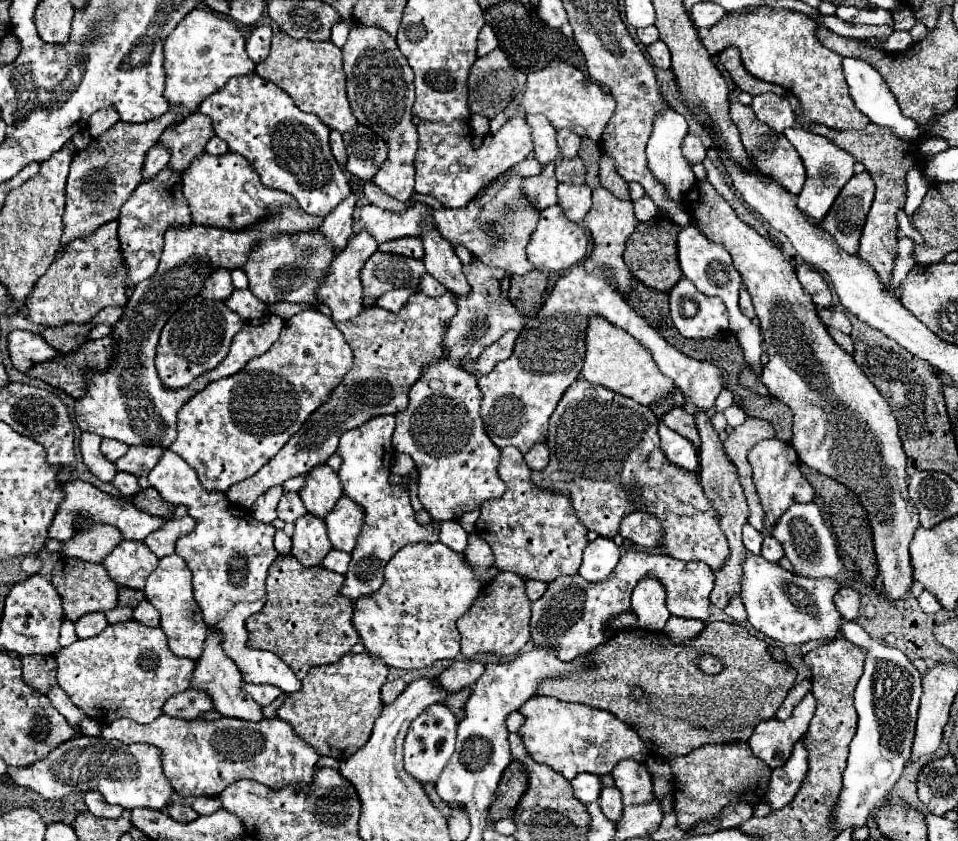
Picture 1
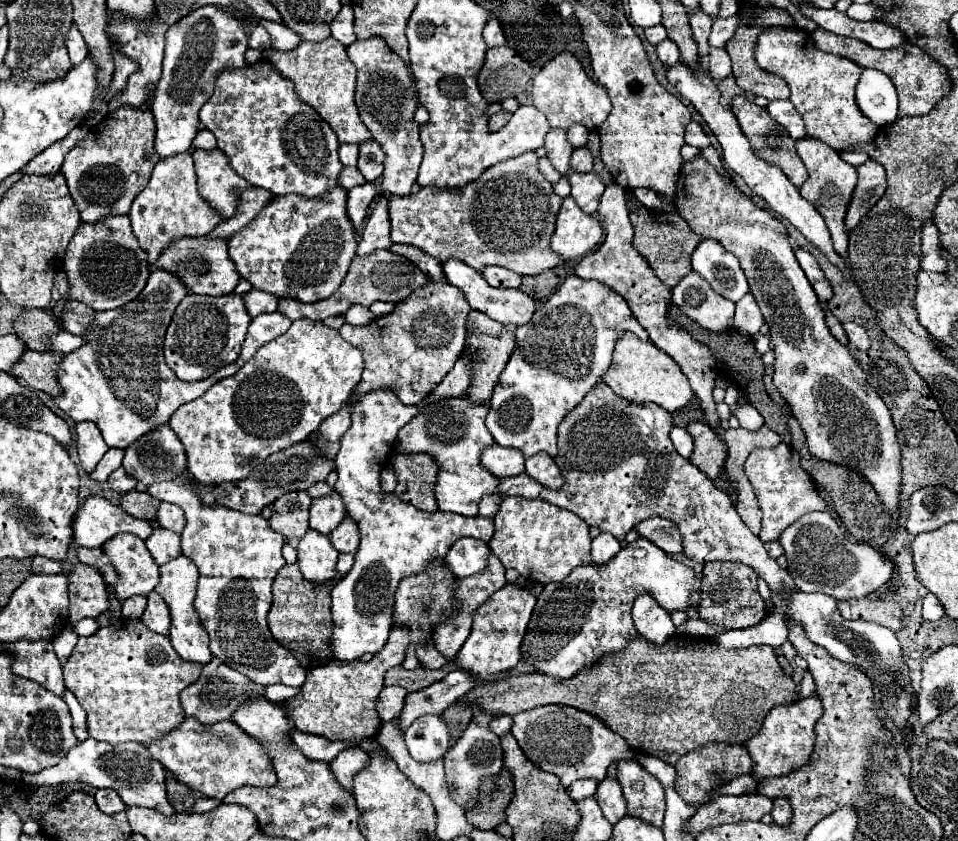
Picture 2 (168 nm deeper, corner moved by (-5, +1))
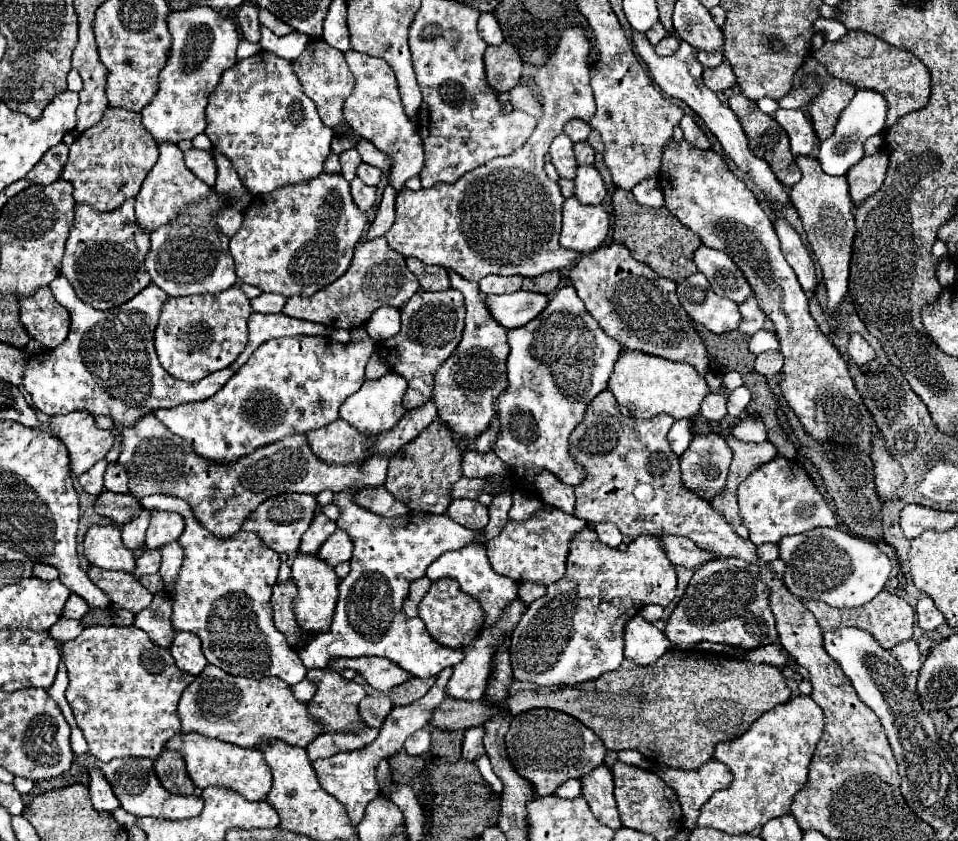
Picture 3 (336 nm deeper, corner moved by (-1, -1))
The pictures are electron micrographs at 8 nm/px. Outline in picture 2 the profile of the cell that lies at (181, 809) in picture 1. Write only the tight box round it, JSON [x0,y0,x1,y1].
[167,773,195,813]

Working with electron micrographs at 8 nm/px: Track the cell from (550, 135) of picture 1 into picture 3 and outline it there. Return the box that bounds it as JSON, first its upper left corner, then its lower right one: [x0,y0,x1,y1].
[549,133,575,179]

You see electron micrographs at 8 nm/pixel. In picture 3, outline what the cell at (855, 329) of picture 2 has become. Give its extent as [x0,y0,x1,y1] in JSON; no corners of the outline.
[847,333,875,365]

